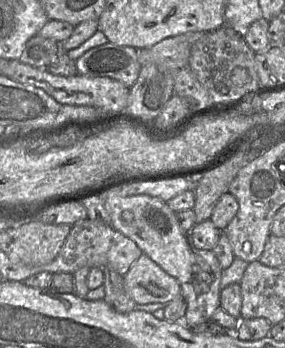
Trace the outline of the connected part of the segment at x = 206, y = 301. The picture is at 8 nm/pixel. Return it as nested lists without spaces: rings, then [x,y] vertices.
[[[118,183],[109,187],[101,196],[104,198],[104,205],[110,216],[110,225],[113,229],[131,239],[158,264],[166,273],[173,276],[180,284],[181,295],[184,297],[187,308],[182,323],[192,328],[201,323],[209,321],[213,313],[220,307],[220,281],[223,269],[212,250],[197,249],[194,247],[190,231],[185,231],[180,226],[176,213],[167,203],[157,197],[149,195],[121,196],[120,186],[125,183]]]

